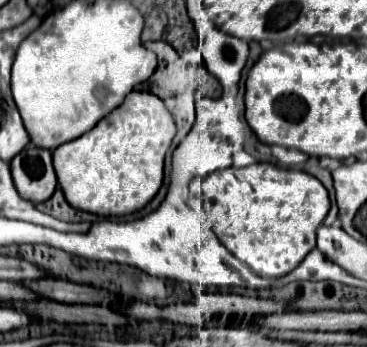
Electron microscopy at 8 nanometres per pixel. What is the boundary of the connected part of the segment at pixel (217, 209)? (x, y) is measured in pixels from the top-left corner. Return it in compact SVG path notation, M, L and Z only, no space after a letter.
M254 163L242 169L228 167L208 175L202 181L200 201L206 217L212 221L212 231L222 245L260 277L284 277L290 273L316 247L316 227L324 221L330 209L328 191L316 177L274 163Z

